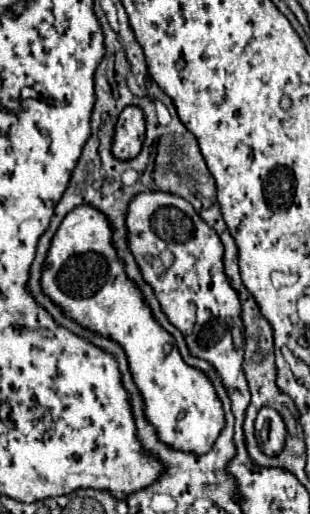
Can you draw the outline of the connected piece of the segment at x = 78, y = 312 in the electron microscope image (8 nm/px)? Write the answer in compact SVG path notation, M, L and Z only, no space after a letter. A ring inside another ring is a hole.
M80 205L64 217L62 225L58 227L52 239L52 245L50 245L50 251L48 251L44 269L42 269L42 289L54 303L58 303L64 309L68 317L72 317L74 321L78 321L80 325L92 331L98 331L100 335L112 337L124 347L134 383L140 389L144 403L146 403L146 417L156 427L158 437L166 445L174 449L182 449L182 451L192 451L198 455L208 453L212 449L214 441L224 429L224 409L222 409L220 399L216 397L216 389L212 381L208 381L208 377L200 373L200 369L192 369L190 365L184 363L174 337L154 319L152 309L142 297L142 291L124 271L124 261L120 259L114 247L114 241L112 241L110 219L104 213L100 213L96 207ZM166 343L174 347L166 349Z

